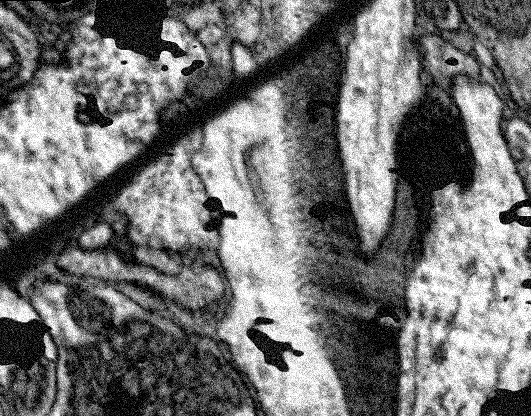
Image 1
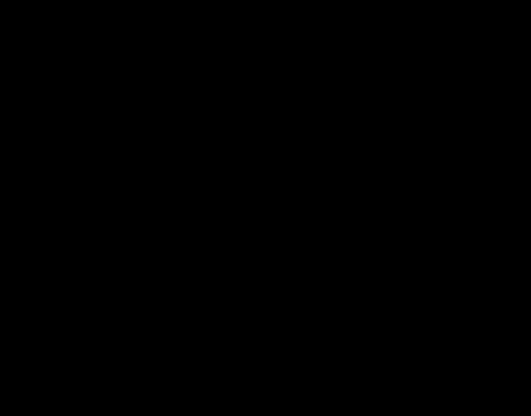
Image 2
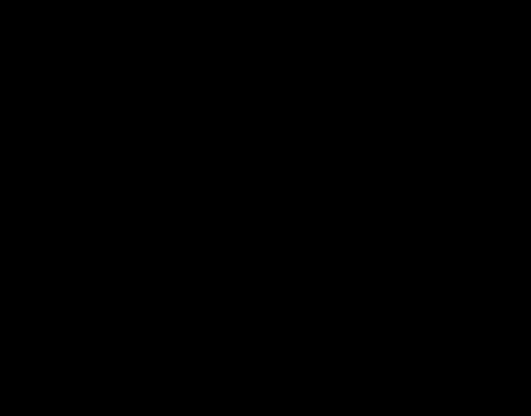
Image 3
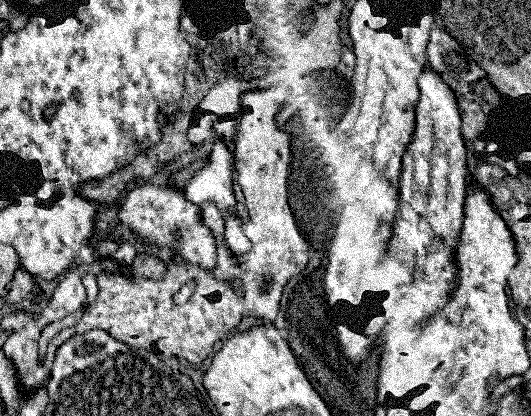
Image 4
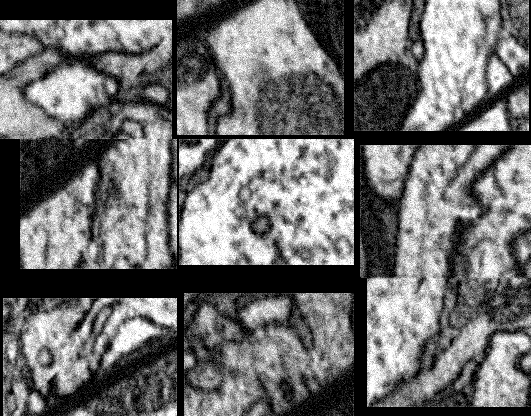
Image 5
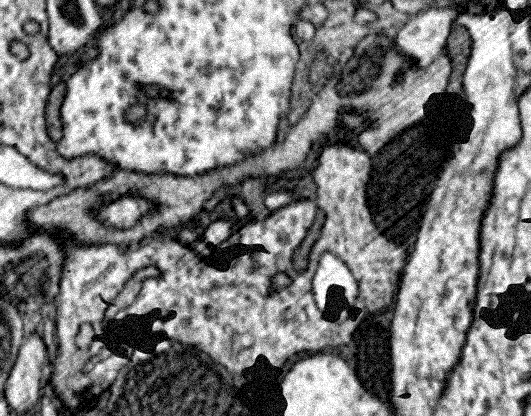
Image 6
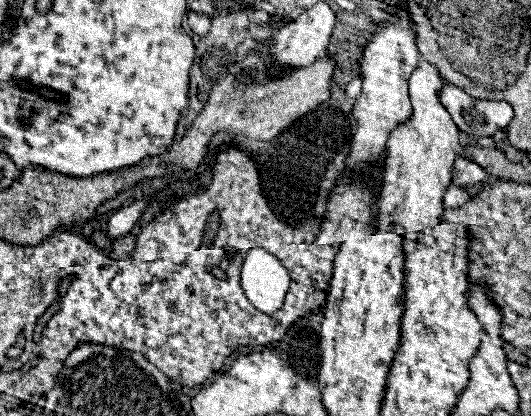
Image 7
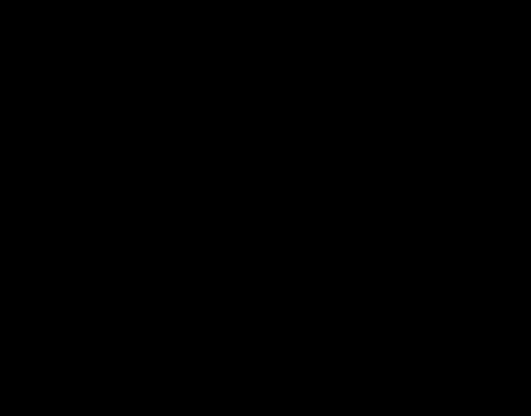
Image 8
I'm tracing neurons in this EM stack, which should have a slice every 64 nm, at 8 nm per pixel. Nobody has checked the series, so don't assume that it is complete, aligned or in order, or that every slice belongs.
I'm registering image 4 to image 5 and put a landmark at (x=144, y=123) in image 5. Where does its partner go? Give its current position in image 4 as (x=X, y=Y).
(x=97, y=274)

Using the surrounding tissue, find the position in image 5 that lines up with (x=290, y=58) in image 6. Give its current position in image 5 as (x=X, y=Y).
(x=444, y=288)

